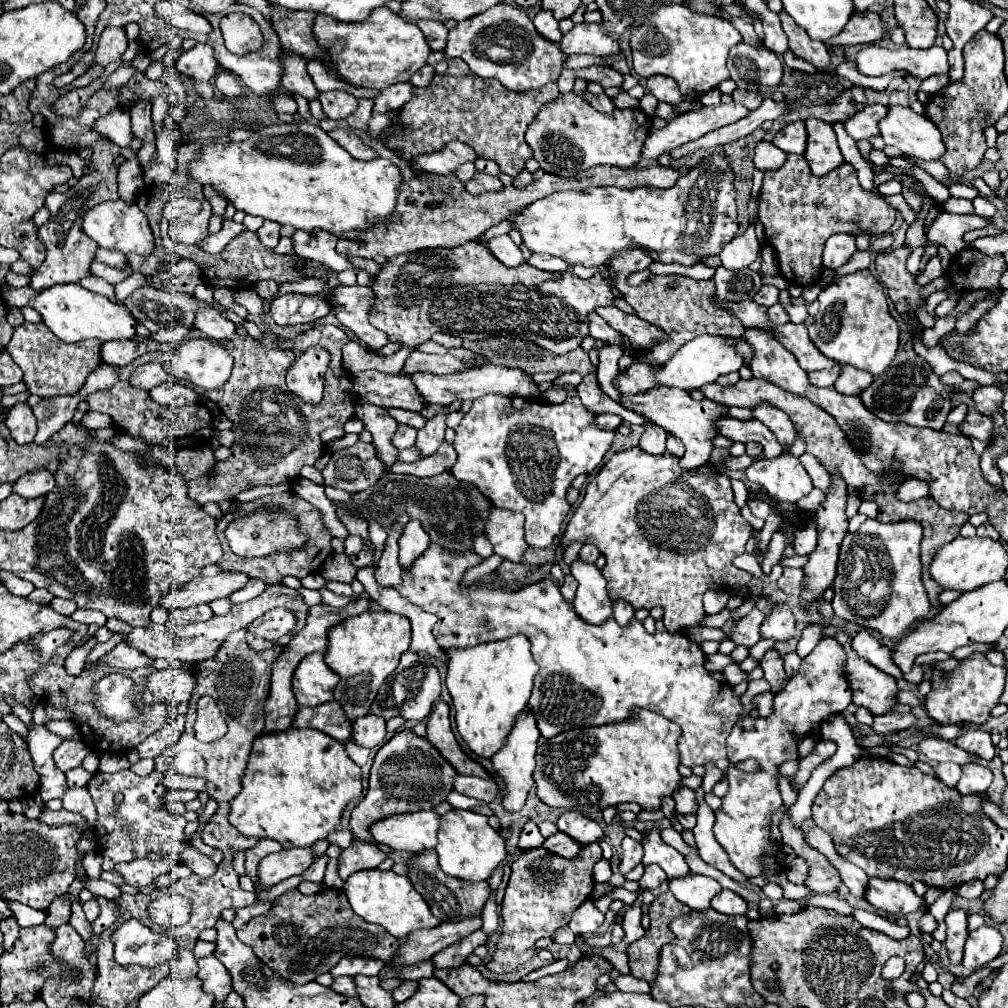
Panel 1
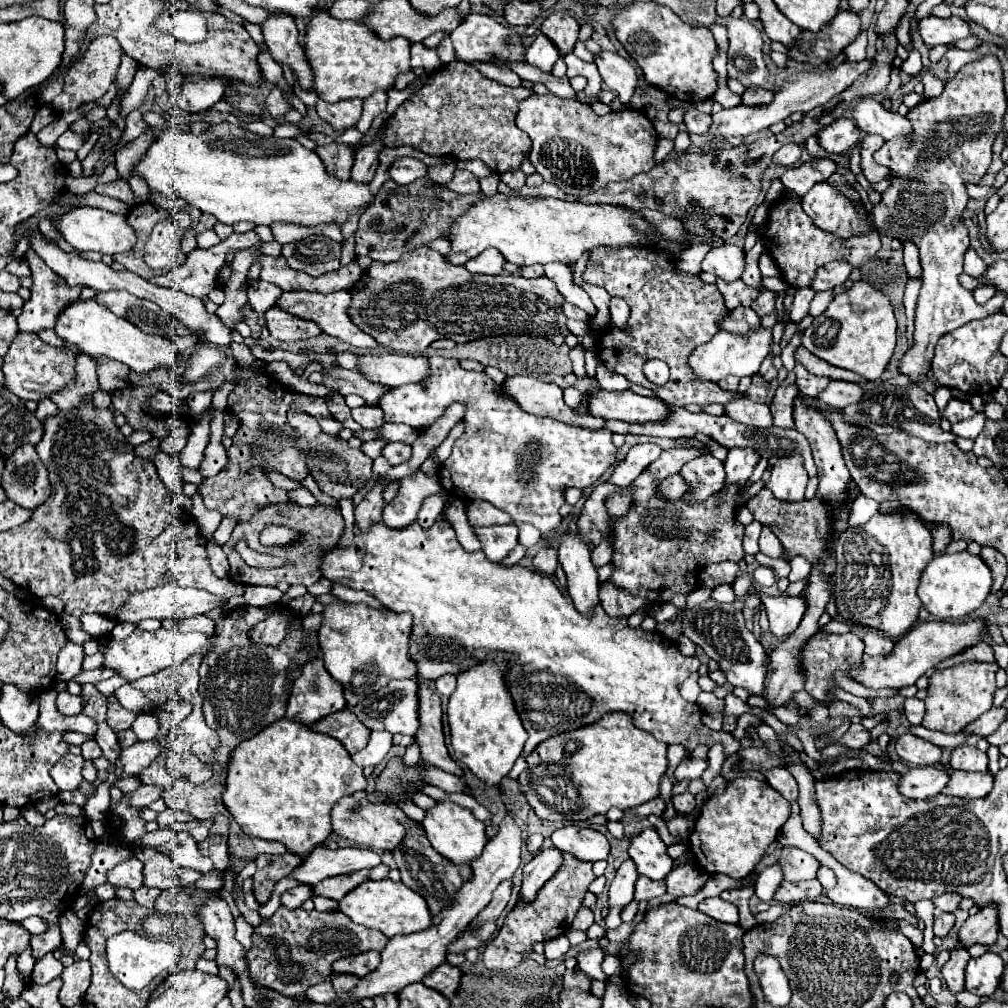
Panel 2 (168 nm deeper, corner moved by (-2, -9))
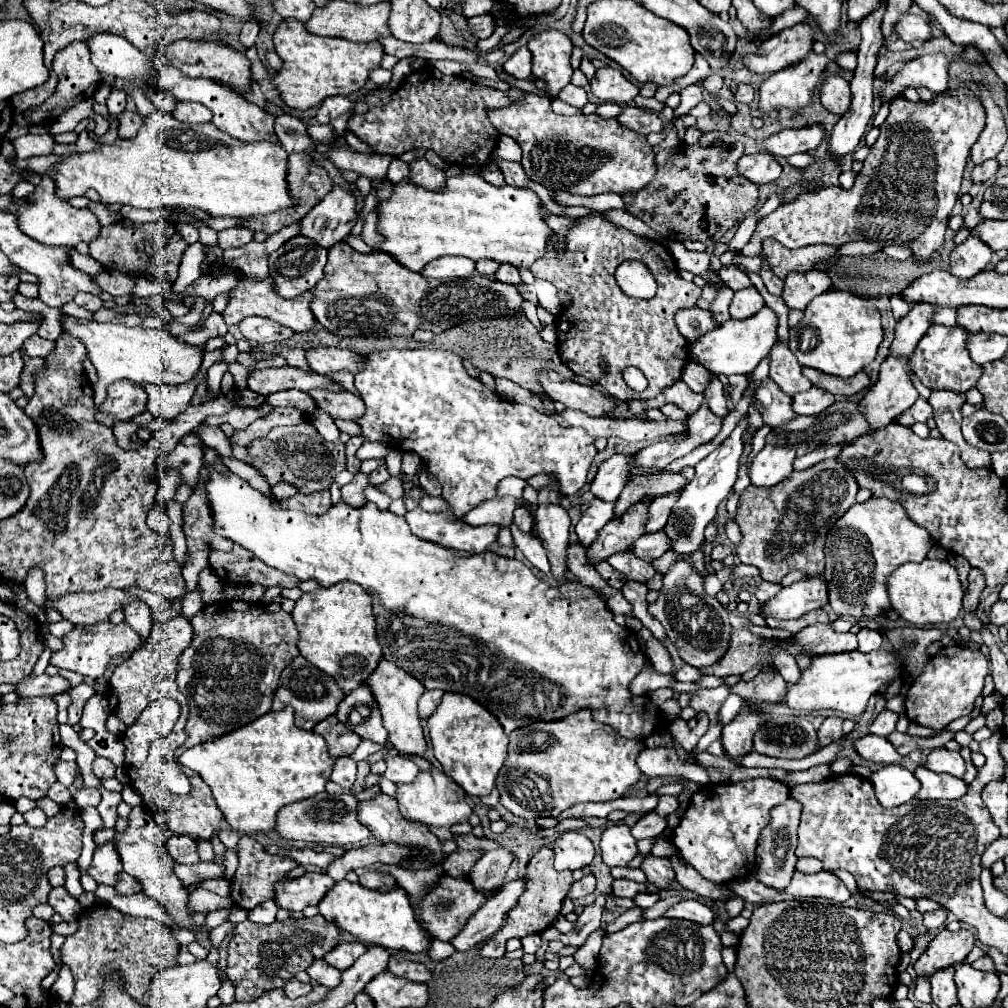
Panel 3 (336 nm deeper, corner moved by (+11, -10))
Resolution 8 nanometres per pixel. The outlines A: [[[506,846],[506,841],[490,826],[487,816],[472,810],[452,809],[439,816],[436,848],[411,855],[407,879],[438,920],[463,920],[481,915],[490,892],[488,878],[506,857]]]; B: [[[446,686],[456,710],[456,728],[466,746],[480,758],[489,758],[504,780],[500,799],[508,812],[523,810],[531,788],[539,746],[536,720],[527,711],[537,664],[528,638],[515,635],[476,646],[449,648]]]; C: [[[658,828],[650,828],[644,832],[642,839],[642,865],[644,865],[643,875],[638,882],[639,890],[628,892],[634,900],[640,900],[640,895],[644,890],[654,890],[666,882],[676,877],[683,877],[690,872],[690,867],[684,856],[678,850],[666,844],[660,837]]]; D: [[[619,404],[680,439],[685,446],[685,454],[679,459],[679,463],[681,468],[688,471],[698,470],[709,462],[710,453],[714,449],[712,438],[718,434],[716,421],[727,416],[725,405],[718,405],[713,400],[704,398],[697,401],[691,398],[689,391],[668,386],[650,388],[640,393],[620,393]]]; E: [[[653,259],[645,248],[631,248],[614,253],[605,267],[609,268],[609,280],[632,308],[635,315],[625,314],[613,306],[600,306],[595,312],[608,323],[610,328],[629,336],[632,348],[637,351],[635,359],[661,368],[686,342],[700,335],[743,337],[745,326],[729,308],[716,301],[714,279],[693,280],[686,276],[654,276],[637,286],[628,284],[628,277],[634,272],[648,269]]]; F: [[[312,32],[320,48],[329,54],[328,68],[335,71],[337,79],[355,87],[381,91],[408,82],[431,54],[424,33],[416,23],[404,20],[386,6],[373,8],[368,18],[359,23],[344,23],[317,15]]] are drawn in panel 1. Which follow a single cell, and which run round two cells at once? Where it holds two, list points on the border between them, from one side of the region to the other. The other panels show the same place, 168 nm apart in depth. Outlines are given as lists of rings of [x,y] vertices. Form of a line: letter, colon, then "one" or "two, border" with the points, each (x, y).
A: two, border (435, 849), (439, 867), (449, 875), (468, 880), (486, 881)
B: two, border (526, 709), (517, 716), (502, 747), (490, 758)
C: two, border (644, 867), (649, 863), (655, 863), (668, 879)
D: one
E: two, border (634, 315), (656, 326), (661, 333), (661, 336), (655, 342), (637, 351)
F: one

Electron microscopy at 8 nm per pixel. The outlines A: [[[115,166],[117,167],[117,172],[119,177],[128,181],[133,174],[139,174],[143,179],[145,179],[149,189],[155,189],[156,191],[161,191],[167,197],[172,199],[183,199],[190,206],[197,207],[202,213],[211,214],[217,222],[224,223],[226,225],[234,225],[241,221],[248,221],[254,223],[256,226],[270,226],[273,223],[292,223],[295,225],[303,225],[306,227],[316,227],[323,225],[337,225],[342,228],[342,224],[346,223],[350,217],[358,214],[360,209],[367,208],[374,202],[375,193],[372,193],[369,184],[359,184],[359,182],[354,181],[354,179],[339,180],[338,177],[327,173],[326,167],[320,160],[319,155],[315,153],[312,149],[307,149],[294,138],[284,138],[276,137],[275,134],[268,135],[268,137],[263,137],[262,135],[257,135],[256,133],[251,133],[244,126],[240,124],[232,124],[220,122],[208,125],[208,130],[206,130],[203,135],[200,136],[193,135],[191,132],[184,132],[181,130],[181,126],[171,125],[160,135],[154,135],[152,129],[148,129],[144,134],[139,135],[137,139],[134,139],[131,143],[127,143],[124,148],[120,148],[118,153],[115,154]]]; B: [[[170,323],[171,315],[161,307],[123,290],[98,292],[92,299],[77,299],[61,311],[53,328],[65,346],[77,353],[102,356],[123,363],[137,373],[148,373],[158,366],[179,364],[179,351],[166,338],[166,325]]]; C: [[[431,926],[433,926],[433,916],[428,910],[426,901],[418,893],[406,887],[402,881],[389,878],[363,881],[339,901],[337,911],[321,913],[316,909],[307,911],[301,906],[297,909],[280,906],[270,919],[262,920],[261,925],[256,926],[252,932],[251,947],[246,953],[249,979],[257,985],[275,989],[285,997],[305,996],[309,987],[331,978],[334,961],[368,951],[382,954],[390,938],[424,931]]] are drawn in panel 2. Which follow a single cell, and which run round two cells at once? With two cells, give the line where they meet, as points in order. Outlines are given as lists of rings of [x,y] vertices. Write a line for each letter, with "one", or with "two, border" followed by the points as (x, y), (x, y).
A: two, border (154, 136), (143, 157), (134, 166), (133, 173)
B: two, border (94, 299), (116, 315), (130, 320), (143, 332), (165, 337)
C: two, border (337, 911), (343, 912), (351, 920), (367, 928), (380, 931), (388, 940)

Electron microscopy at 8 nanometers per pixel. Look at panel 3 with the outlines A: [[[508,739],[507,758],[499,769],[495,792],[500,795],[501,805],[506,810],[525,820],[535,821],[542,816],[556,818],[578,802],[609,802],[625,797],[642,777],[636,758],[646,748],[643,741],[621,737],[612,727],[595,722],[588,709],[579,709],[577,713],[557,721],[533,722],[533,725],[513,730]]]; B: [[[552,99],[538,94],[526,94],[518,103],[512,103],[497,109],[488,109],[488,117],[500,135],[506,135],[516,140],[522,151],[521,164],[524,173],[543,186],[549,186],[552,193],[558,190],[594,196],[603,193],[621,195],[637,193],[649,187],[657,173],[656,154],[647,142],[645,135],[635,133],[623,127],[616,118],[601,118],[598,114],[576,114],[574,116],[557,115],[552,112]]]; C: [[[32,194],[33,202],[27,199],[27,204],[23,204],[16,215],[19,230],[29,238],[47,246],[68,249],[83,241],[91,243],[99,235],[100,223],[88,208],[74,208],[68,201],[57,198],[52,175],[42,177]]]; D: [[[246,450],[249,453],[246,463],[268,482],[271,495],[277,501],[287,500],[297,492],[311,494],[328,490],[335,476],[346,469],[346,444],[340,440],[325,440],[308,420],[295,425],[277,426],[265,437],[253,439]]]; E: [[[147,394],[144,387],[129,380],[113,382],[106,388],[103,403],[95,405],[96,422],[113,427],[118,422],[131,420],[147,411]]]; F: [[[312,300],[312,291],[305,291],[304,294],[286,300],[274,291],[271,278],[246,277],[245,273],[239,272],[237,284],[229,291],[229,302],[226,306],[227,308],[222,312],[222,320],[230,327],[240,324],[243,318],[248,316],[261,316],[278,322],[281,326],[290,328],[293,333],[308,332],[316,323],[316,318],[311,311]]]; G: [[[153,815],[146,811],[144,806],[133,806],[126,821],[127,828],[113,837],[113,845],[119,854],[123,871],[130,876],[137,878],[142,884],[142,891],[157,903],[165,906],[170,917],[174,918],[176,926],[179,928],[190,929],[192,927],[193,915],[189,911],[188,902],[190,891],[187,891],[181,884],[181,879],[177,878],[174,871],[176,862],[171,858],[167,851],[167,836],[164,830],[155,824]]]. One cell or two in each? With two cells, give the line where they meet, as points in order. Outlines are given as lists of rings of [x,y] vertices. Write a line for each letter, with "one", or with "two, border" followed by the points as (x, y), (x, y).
A: one
B: one
C: one
D: two, border (271, 487), (275, 483), (285, 481), (298, 491)
E: one
F: one
G: one

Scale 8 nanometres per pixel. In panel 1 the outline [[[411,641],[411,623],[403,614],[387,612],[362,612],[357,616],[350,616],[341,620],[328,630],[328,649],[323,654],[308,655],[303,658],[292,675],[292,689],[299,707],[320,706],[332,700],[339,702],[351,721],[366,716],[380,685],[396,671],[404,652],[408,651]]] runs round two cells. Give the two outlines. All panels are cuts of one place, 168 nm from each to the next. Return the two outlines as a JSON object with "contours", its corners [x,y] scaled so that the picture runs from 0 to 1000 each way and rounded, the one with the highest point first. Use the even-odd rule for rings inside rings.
{"contours":[[[[359,607],[338,615],[325,625],[325,644],[320,648],[322,659],[333,667],[336,677],[330,687],[348,715],[363,710],[377,680],[393,666],[408,636],[408,618],[400,609],[384,607]]],[[[319,649],[306,650],[301,653],[290,670],[290,684],[297,701],[317,700],[332,694],[331,686],[336,671],[330,667]]]]}

